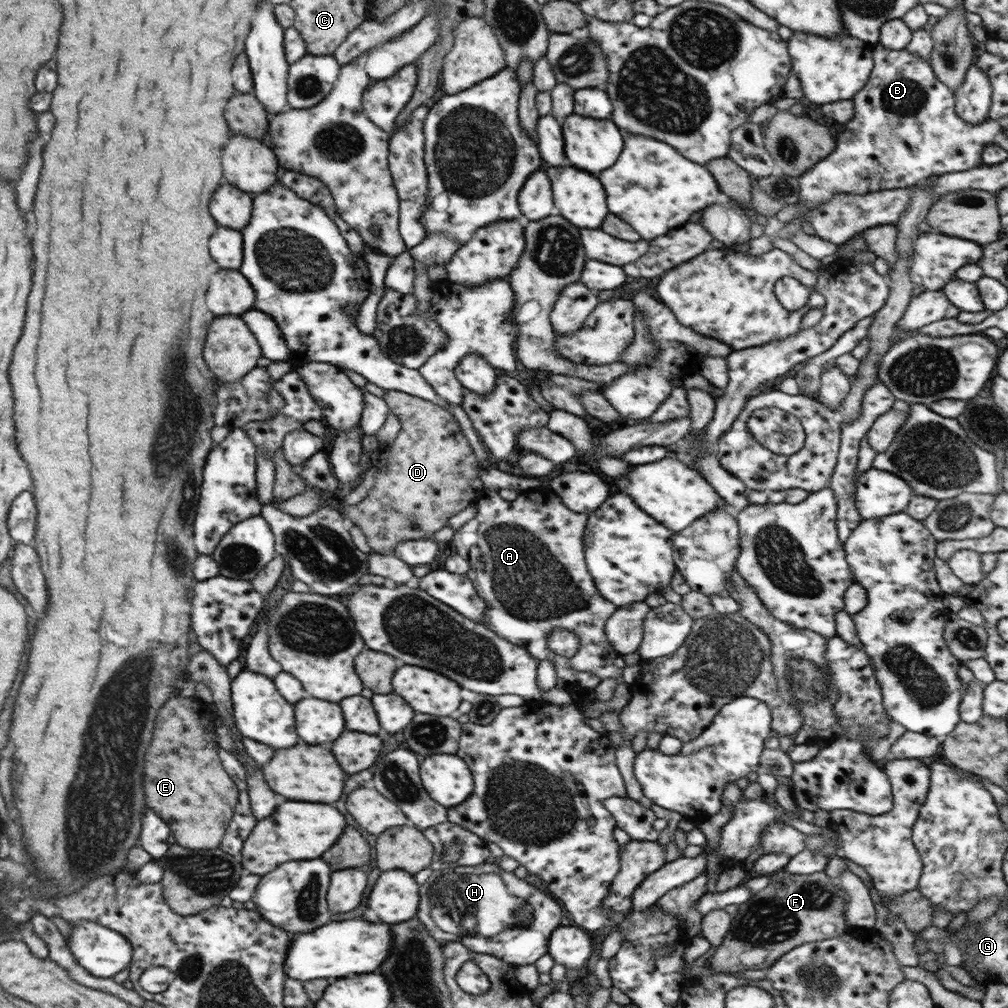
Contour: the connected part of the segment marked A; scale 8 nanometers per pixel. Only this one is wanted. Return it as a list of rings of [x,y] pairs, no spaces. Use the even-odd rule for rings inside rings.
[[[547,485],[520,492],[520,496],[513,502],[504,500],[499,495],[498,491],[486,489],[476,503],[477,515],[455,531],[452,546],[456,546],[456,552],[469,562],[469,571],[466,576],[472,581],[472,584],[476,586],[480,598],[484,598],[484,602],[488,604],[488,610],[485,614],[485,622],[488,622],[488,628],[498,636],[501,636],[504,640],[525,648],[536,660],[551,660],[554,663],[557,672],[556,687],[559,689],[564,689],[570,692],[572,688],[578,687],[580,684],[577,682],[577,672],[593,672],[598,678],[601,678],[601,680],[606,680],[606,678],[616,678],[620,683],[624,682],[623,670],[625,669],[626,664],[622,659],[622,655],[619,652],[616,652],[616,649],[610,644],[610,641],[605,634],[606,621],[612,614],[614,614],[614,612],[616,612],[617,607],[611,602],[608,602],[608,600],[598,592],[594,579],[588,572],[588,567],[586,566],[584,554],[586,549],[584,548],[583,536],[585,535],[587,518],[589,515],[587,513],[572,512]],[[558,628],[574,632],[580,637],[580,646],[578,646],[578,650],[572,658],[560,656],[548,646],[548,635],[550,635],[554,629]]]

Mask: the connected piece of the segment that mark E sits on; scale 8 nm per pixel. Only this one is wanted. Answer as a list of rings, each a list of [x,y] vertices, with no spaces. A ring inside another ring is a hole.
[[[196,697],[169,699],[170,704],[157,712],[152,744],[146,754],[146,804],[165,820],[180,847],[219,849],[234,814],[239,790],[221,763],[215,732],[218,718],[210,704]]]

